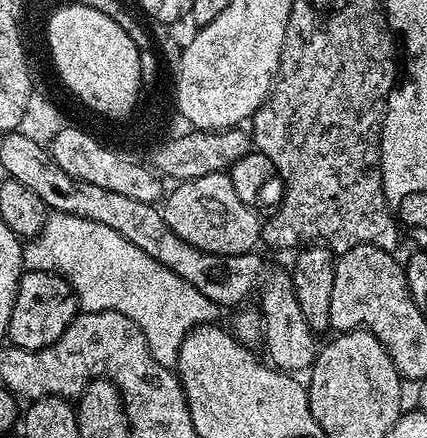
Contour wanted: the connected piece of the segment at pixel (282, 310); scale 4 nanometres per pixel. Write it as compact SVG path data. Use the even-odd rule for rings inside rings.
M286 268L271 269L261 281L263 294L257 302L261 310L261 320L265 330L265 345L267 341L267 357L274 368L292 375L298 374L298 369L310 370L315 361L317 344L313 338L313 330L305 323L305 315L301 315L301 303L297 303L295 288L291 282L290 272Z

